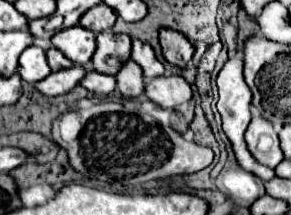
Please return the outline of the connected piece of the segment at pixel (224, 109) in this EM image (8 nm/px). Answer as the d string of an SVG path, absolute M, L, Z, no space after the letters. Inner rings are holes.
M233 56L233 58L229 58L229 60L225 62L225 66L221 68L221 72L217 74L217 88L219 88L217 110L219 110L221 120L223 120L223 132L225 132L225 136L229 138L229 142L233 144L233 152L235 152L235 158L237 158L239 166L241 166L243 170L259 176L263 182L269 180L269 178L273 178L273 176L275 176L273 170L267 168L267 166L263 166L263 164L259 164L259 162L251 156L251 152L247 150L245 140L243 140L245 128L247 128L247 124L249 124L249 120L251 120L251 112L249 112L249 106L251 106L251 90L249 90L245 78L243 78L243 60L241 60L241 56Z

